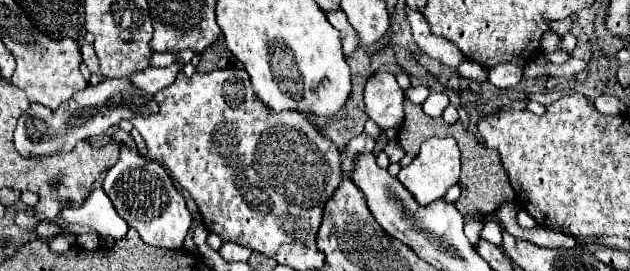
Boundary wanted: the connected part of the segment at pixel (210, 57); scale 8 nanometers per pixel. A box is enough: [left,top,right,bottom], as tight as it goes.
[197,36,235,72]

